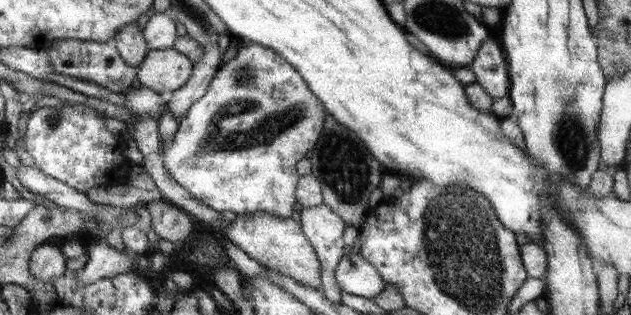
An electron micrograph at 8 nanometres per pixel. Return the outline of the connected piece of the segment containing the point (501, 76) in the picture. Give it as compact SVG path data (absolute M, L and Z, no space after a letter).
M492 34L480 47L479 53L475 57L475 61L473 61L471 65L467 65L467 67L472 69L473 73L475 73L476 82L487 90L487 94L493 100L499 100L507 97L511 86L506 54L507 53L504 51L503 45L498 40L498 36Z

